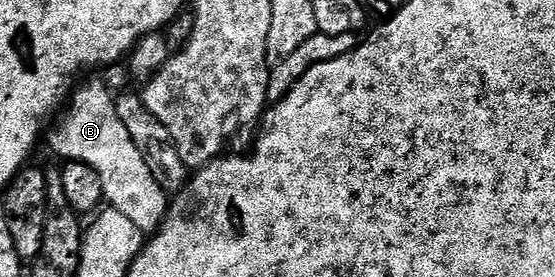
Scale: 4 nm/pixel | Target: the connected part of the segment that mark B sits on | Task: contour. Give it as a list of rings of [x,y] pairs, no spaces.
[[[89,83],[86,87],[80,87],[72,92],[60,116],[61,124],[50,135],[48,132],[47,143],[49,139],[50,149],[61,158],[61,161],[91,165],[91,169],[99,173],[99,181],[103,181],[105,203],[112,210],[123,213],[123,217],[129,218],[135,224],[135,229],[139,229],[142,233],[156,233],[171,210],[170,196],[161,188],[159,181],[151,177],[151,169],[147,169],[147,161],[143,161],[143,153],[139,153],[135,141],[131,141],[131,133],[127,133],[127,125],[123,125],[123,121],[119,118],[115,95],[112,95],[101,83]]]

